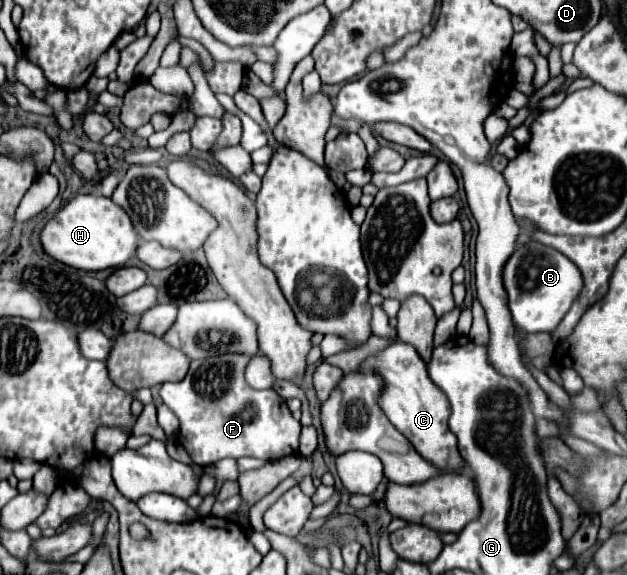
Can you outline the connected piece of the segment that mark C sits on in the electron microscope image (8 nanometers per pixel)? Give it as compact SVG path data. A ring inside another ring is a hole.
M393 342L387 348L369 354L359 364L359 372L377 374L383 380L383 390L377 396L379 408L423 458L431 458L431 462L443 468L443 472L457 472L463 466L463 460L457 452L457 438L447 426L447 398L429 380L427 365L419 358L419 354L415 354L413 346Z

